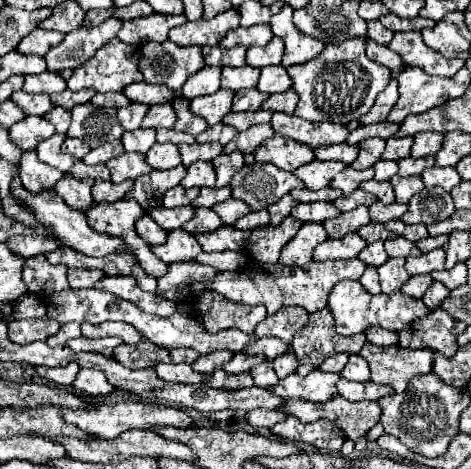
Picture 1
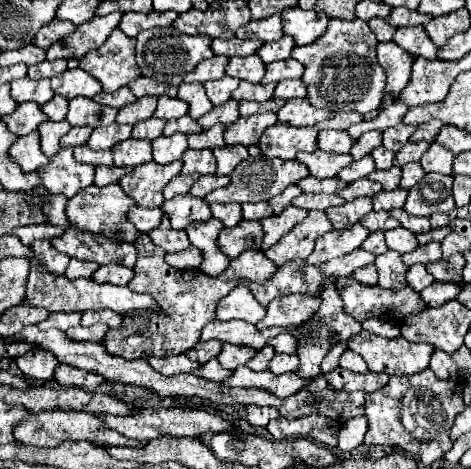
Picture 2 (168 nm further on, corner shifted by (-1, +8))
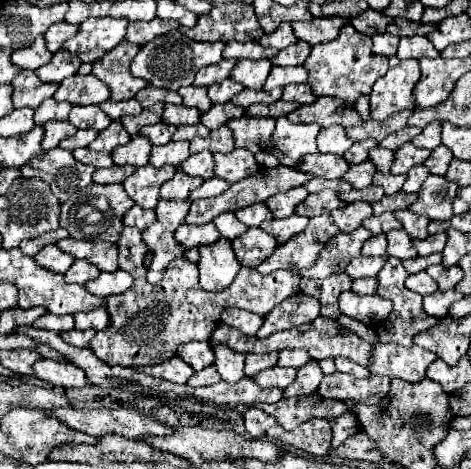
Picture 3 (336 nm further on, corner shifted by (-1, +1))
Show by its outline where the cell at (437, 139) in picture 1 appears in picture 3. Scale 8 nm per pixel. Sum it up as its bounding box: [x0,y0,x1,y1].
[412,121,442,149]

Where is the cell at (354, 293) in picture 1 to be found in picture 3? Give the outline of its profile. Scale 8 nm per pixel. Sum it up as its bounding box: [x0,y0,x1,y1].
[338,291,392,327]

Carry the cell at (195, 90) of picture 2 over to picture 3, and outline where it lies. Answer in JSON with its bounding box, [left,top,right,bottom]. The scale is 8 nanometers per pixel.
[178,85,212,113]

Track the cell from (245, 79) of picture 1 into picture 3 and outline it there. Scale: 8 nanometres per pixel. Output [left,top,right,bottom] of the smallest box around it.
[230,59,272,89]

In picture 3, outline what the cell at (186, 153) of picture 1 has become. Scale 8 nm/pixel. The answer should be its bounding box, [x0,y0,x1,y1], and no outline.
[190,125,234,153]

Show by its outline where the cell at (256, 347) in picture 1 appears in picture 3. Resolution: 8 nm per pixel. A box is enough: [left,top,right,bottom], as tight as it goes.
[278,349,310,369]

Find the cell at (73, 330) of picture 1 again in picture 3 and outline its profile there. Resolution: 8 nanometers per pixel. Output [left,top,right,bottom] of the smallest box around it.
[34,313,74,333]

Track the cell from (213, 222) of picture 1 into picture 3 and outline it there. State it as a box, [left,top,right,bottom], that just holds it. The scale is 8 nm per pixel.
[198,237,240,291]

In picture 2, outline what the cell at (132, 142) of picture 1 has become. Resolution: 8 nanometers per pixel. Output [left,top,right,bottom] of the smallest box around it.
[132,118,166,140]

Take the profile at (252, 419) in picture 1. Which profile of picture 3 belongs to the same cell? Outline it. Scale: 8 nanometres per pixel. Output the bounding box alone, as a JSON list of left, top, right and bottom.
[244,407,276,439]

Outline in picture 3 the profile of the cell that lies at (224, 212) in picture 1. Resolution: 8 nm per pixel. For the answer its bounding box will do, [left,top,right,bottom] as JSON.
[214,211,248,239]

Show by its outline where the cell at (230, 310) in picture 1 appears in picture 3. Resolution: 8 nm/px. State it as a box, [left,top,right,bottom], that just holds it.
[222,307,264,335]

